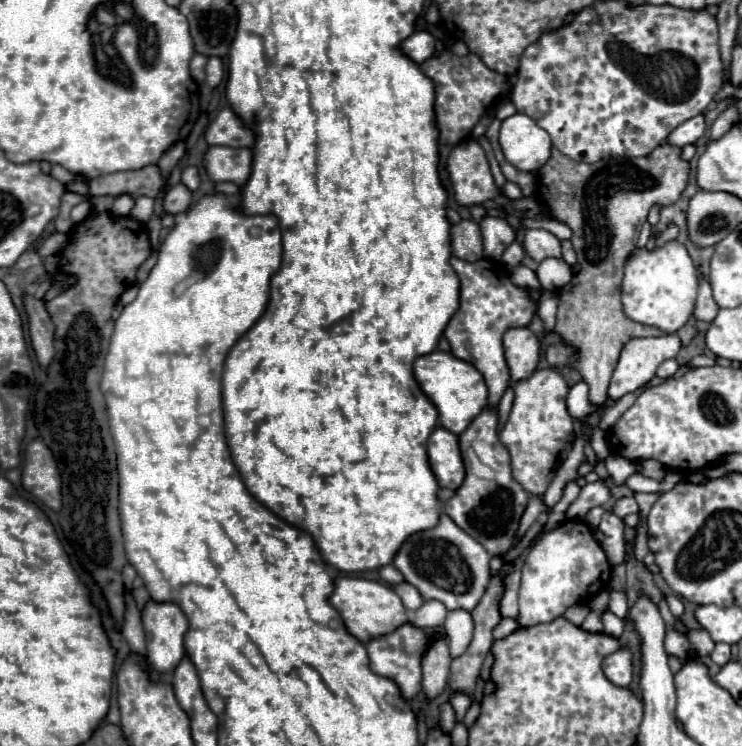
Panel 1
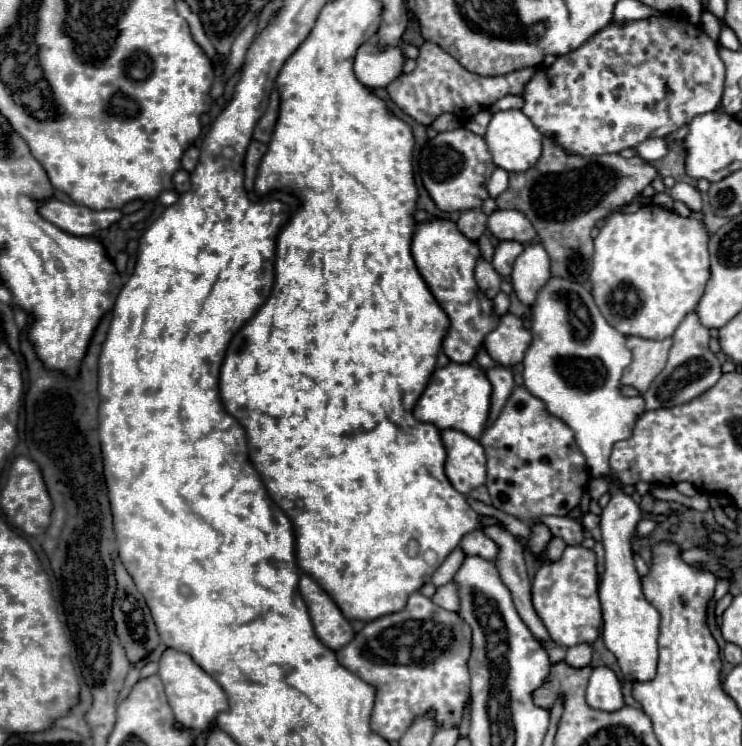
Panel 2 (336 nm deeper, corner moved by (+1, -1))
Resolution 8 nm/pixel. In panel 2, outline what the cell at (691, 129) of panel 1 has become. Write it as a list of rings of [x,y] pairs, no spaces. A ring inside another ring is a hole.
[[[648,139],[636,145],[636,153],[644,161],[656,161],[668,153],[668,143],[664,139]]]

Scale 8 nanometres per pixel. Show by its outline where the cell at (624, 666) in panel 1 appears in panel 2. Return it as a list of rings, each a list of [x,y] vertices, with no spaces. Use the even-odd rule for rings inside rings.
[[[596,667],[588,679],[586,703],[600,711],[618,711],[624,707],[620,681],[608,667]]]

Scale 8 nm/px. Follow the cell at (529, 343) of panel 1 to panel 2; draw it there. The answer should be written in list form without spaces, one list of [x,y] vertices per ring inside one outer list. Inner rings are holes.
[[[506,313],[500,317],[496,329],[484,337],[484,347],[498,365],[514,367],[520,363],[520,357],[524,357],[528,341],[532,341],[532,335],[524,329],[522,321],[516,315]]]

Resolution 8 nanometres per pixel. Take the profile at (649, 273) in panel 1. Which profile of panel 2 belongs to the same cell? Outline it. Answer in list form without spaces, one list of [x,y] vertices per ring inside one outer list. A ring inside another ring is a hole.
[[[642,205],[636,213],[610,211],[594,239],[592,297],[604,319],[622,335],[662,341],[692,313],[710,279],[708,229],[704,221],[680,217],[660,205]]]

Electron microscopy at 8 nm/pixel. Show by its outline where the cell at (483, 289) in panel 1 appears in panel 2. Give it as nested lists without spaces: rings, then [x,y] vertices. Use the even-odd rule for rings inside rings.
[[[434,217],[416,225],[412,237],[412,257],[428,289],[450,319],[446,337],[442,339],[442,351],[454,363],[470,363],[486,333],[490,333],[498,321],[492,311],[492,301],[480,293],[474,281],[474,265],[480,257],[478,243],[462,235],[454,221]]]

